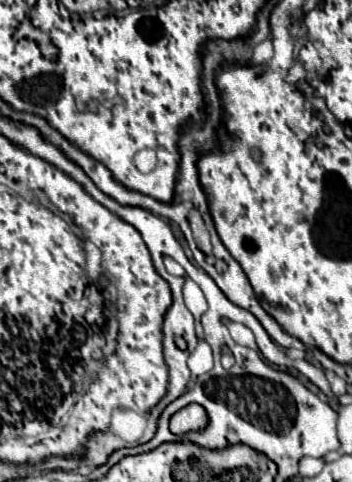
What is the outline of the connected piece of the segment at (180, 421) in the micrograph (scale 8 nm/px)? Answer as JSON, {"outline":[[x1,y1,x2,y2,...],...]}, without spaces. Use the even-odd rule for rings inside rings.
{"outline":[[195,403,179,409,169,421,169,427,175,435,193,431,193,429,203,429,205,425,207,425,207,413,201,405,195,405]]}

